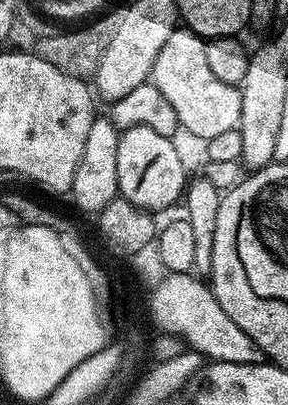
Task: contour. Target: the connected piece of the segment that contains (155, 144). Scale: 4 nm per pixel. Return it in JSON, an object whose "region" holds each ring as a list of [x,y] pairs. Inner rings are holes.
{"region":[[[133,127],[121,132],[116,149],[116,181],[118,194],[132,205],[151,213],[159,213],[165,207],[183,198],[188,174],[182,164],[182,155],[174,148],[174,139],[164,137],[147,127]]]}

